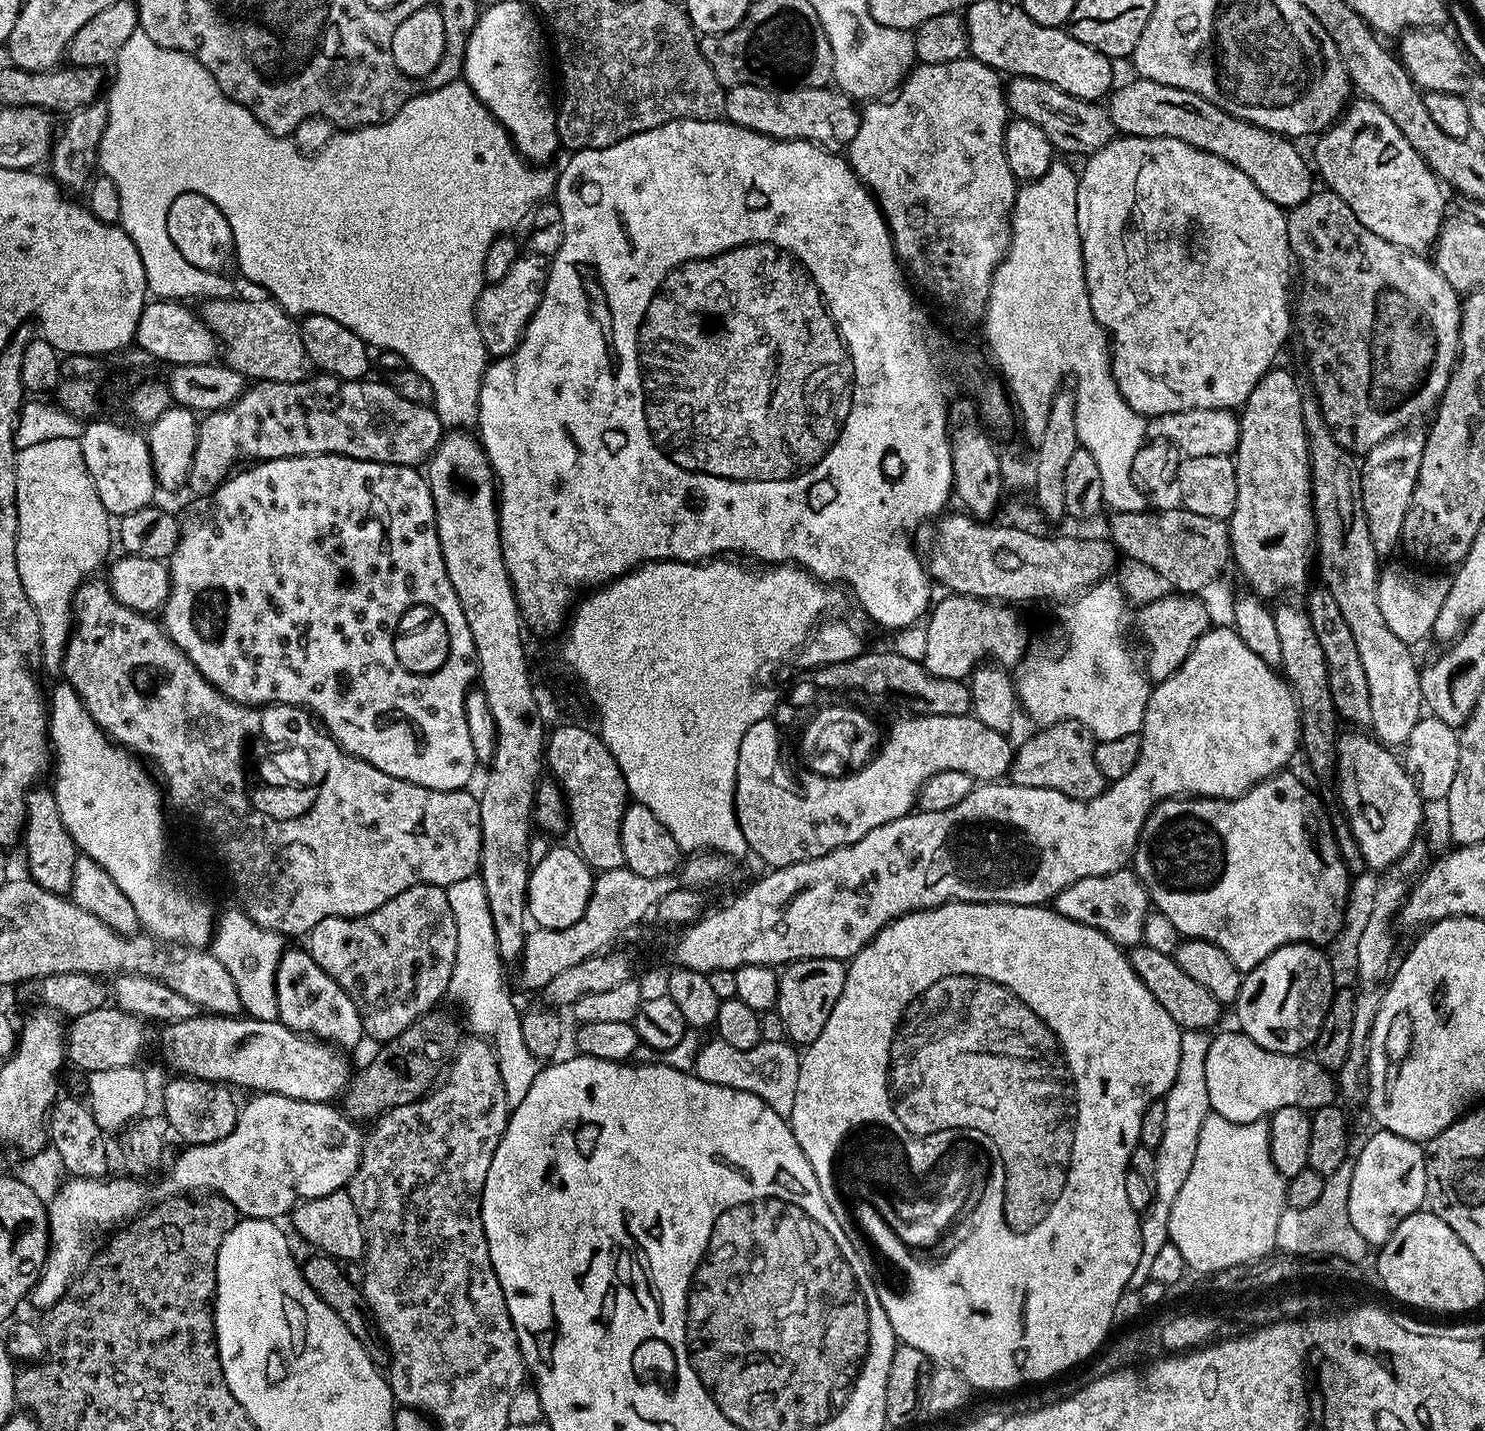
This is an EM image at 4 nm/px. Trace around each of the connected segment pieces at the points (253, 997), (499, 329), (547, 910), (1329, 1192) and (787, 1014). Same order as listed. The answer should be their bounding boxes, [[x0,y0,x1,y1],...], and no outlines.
[[210,906,286,1020],[476,254,547,357],[528,847,593,930],[1275,1159,1368,1263],[774,958,847,1046]]

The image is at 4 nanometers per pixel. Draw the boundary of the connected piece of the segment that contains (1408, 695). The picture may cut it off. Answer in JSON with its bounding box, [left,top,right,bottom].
[1302,395,1422,746]

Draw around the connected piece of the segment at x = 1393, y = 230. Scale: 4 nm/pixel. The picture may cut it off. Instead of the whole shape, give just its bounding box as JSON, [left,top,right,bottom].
[1314,98,1446,254]

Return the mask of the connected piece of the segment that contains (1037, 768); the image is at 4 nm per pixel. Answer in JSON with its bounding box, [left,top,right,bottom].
[1010,720,1106,800]

